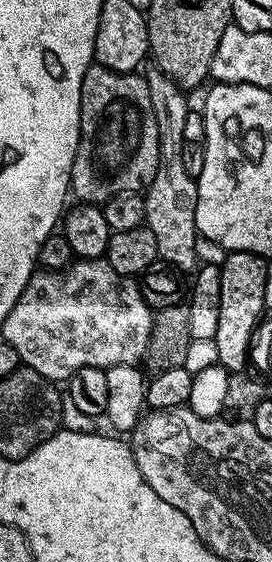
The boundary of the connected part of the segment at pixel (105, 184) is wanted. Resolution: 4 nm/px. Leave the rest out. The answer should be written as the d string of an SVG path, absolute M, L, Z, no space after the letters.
M91 64L82 79L80 92L80 142L72 164L70 193L77 202L103 206L114 195L143 194L158 171L160 144L158 123L150 103L150 87L143 76L115 73L98 64Z

